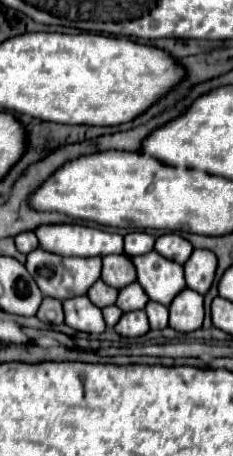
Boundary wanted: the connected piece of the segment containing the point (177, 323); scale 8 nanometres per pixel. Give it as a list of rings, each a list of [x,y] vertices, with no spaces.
[[[192,289],[180,291],[170,303],[170,327],[176,331],[196,331],[204,319],[204,299]]]

